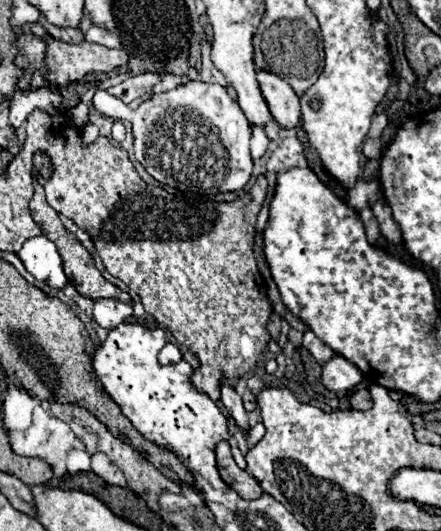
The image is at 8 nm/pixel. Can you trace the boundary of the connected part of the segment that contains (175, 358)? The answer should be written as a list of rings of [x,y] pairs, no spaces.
[[[168,343],[162,351],[160,351],[160,355],[158,355],[158,359],[160,359],[160,363],[162,365],[170,365],[170,363],[178,363],[180,359],[182,359],[182,353],[180,353],[180,349],[176,347],[176,345],[172,345],[172,343]]]

